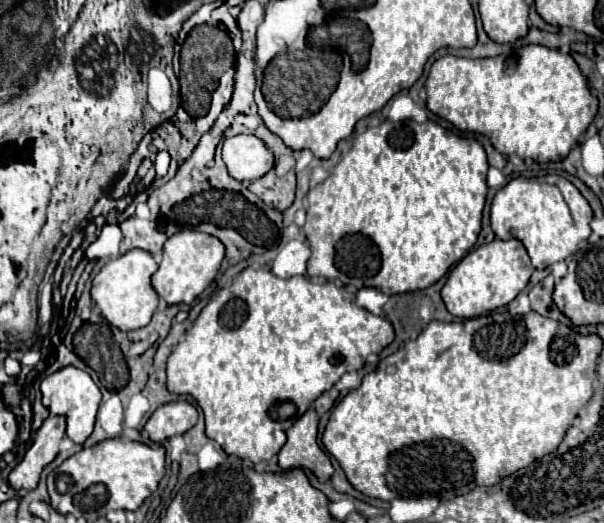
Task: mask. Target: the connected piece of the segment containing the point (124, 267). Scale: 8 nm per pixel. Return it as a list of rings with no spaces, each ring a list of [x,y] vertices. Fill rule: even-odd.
[[[128,250],[124,256],[110,260],[92,280],[90,296],[100,308],[102,316],[110,322],[110,326],[120,328],[124,332],[138,330],[146,326],[158,306],[158,294],[150,286],[150,278],[156,272],[158,264],[146,250]]]

